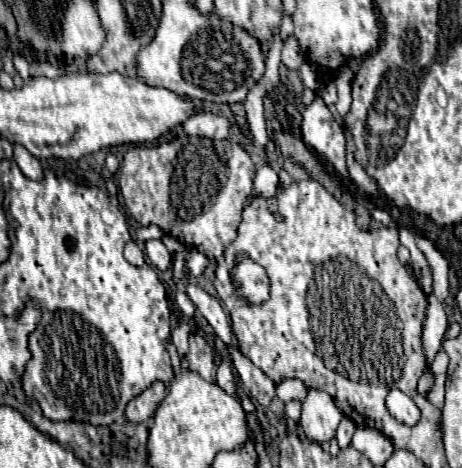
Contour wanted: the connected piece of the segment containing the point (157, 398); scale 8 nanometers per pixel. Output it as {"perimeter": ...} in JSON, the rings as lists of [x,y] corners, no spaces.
{"perimeter":[[[161,381],[153,383],[147,391],[143,391],[139,397],[133,399],[135,415],[131,415],[131,403],[129,403],[129,407],[127,407],[127,411],[125,411],[127,417],[129,417],[129,421],[133,421],[133,423],[143,423],[143,421],[151,419],[151,417],[155,415],[157,407],[159,407],[159,403],[163,401],[165,395],[167,395],[167,385],[161,383]]]}

